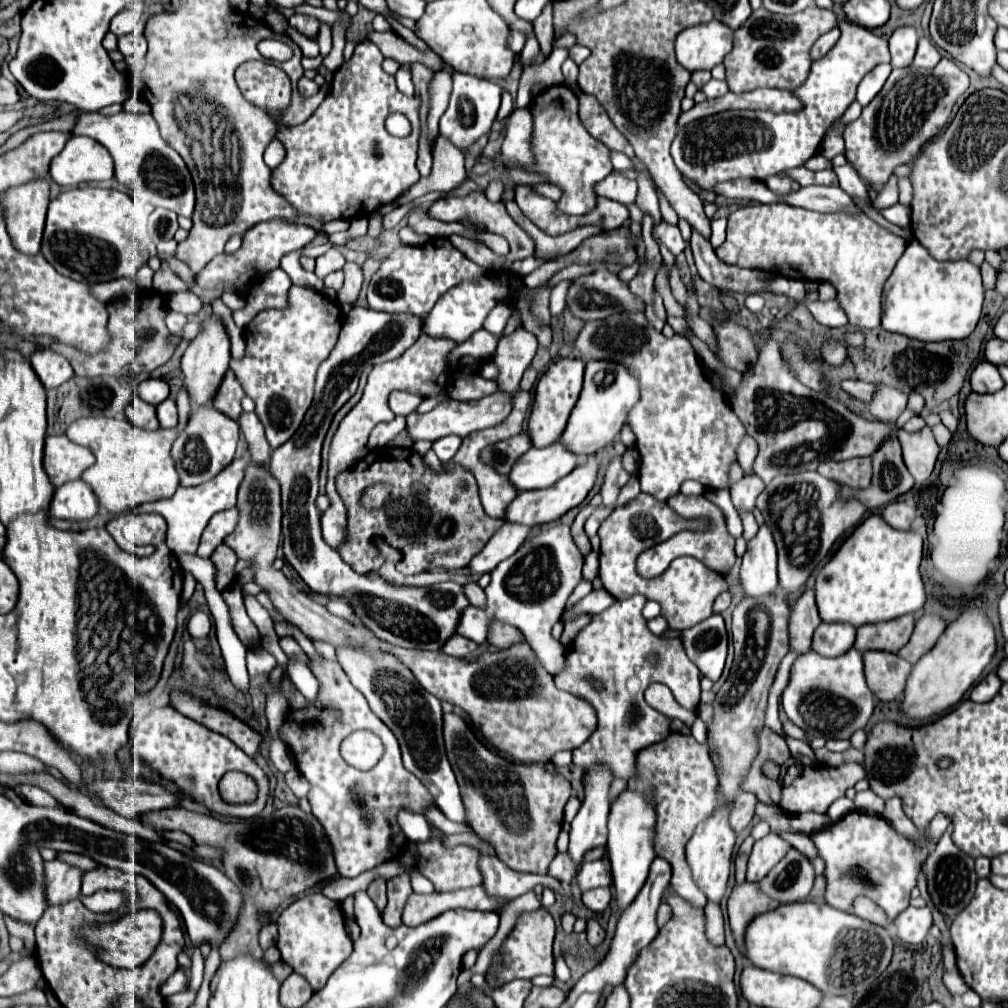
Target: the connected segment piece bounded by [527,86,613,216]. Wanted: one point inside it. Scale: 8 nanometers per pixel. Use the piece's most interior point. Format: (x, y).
(566, 153)

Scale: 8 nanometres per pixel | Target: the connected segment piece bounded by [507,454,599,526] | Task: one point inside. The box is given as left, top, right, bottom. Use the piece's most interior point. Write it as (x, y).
(540, 506)

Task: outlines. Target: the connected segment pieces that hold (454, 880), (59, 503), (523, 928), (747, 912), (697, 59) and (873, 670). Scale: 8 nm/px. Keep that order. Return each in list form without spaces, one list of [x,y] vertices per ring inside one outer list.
[[[437,828],[431,830],[431,838],[425,842],[417,842],[417,862],[415,868],[433,882],[437,892],[453,892],[453,890],[463,890],[463,888],[473,888],[481,884],[481,868],[479,868],[479,858],[481,854],[465,844],[447,848],[443,844],[445,834],[439,832]]]
[[[73,480],[55,488],[49,514],[63,520],[89,520],[99,514],[99,500],[89,484]]]
[[[539,908],[533,912],[521,912],[515,920],[513,932],[509,932],[507,938],[501,942],[501,946],[493,952],[489,974],[495,978],[499,986],[515,978],[533,978],[537,974],[553,974],[553,952],[551,952],[553,936],[555,936],[555,922],[545,908]]]
[[[743,882],[733,888],[729,896],[729,924],[733,938],[737,942],[739,952],[745,956],[745,930],[757,918],[759,914],[765,914],[769,910],[775,910],[779,902],[769,900],[765,894],[761,894],[757,884]]]
[[[713,18],[707,24],[697,24],[687,28],[677,36],[675,52],[681,66],[689,72],[711,70],[721,64],[723,58],[731,52],[733,30]]]
[[[881,650],[863,652],[863,662],[867,684],[879,700],[903,698],[905,682],[913,668],[909,662],[905,662],[897,654]]]

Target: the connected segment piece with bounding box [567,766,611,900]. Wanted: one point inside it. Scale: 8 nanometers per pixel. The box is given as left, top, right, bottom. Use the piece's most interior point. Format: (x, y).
(589, 828)

